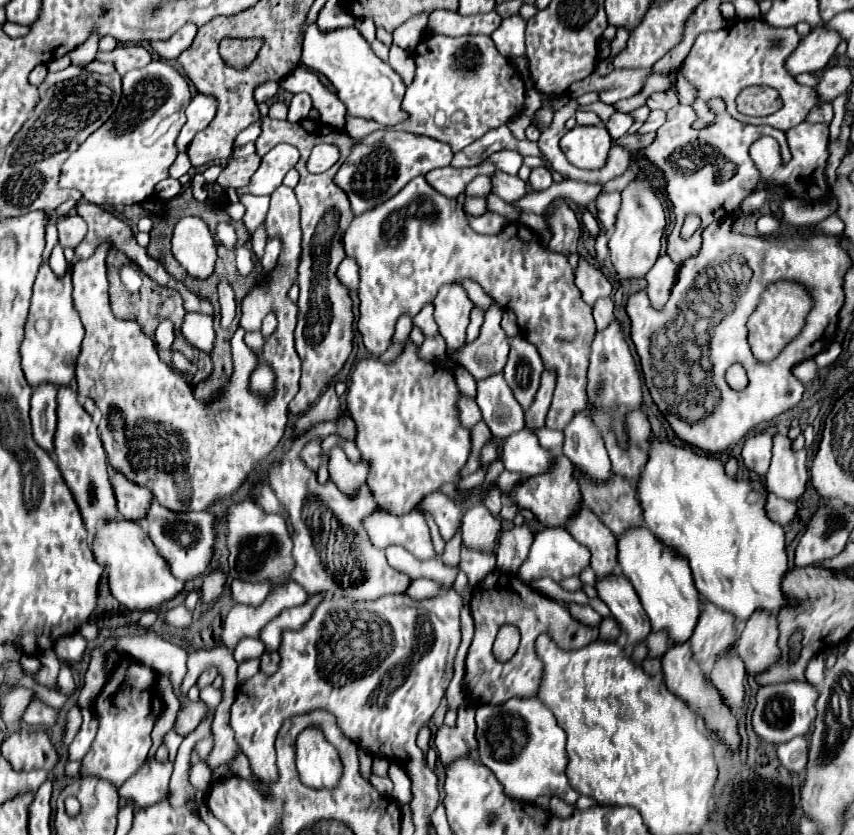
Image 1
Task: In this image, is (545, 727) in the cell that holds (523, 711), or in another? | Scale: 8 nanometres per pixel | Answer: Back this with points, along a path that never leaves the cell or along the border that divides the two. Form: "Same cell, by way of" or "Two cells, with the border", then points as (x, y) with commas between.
Same cell, by way of (537, 717)

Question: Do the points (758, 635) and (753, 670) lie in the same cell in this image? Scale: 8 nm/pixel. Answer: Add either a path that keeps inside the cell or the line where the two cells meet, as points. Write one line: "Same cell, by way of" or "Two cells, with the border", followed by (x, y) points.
Same cell, by way of (755, 664)

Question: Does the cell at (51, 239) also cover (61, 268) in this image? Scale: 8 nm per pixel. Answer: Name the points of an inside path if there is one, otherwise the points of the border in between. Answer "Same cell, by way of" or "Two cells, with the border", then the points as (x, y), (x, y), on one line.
Two cells, with the border (49, 264), (50, 256), (53, 252), (53, 249), (56, 248), (56, 246), (59, 244)

